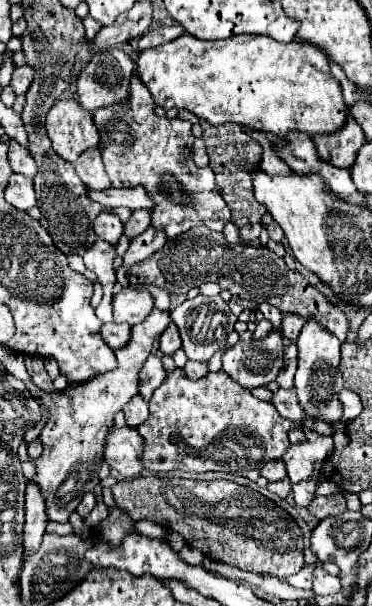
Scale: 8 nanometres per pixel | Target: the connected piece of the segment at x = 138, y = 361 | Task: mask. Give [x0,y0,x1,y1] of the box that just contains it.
[27,309,171,521]

